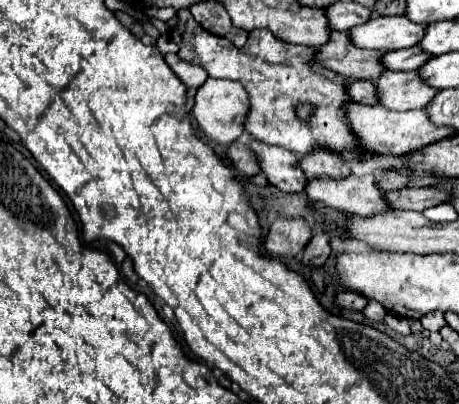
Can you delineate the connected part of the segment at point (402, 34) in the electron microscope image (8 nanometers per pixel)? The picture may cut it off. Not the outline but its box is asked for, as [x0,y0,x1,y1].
[350,16,424,52]

